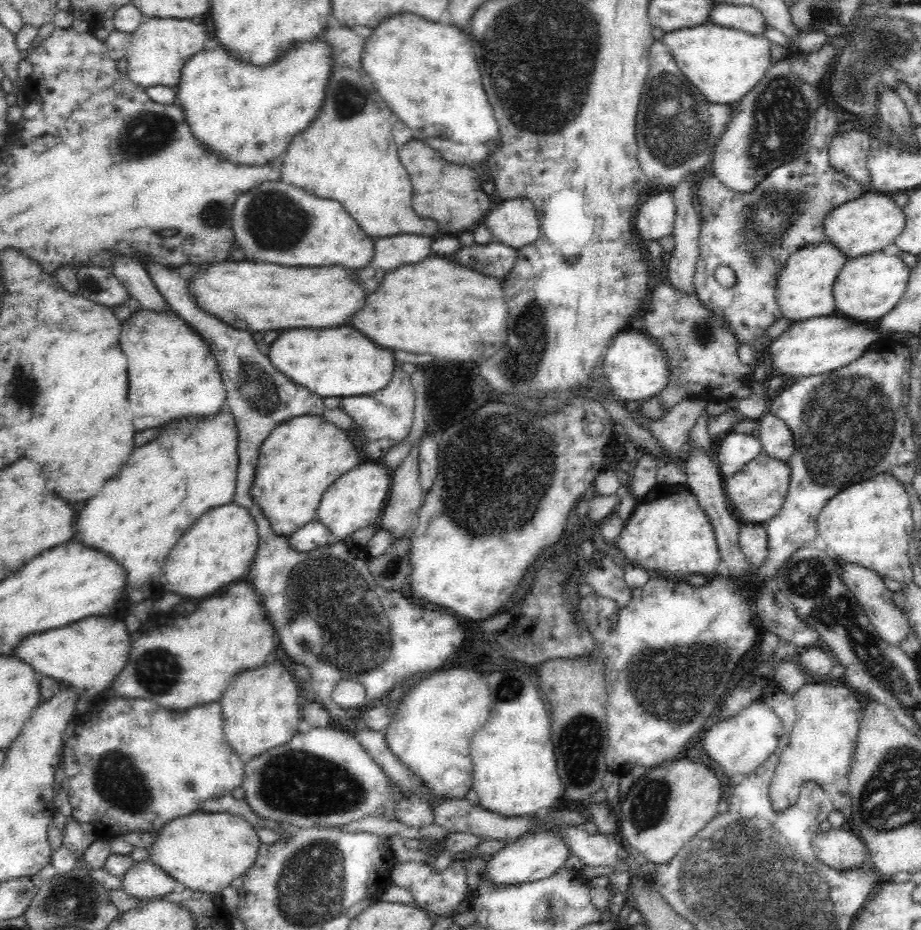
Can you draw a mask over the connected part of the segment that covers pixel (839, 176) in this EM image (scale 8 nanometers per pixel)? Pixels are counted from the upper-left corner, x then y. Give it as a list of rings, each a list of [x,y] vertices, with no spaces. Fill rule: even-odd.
[[[828,100],[821,102],[816,112],[816,132],[812,136],[812,146],[808,154],[796,157],[782,166],[770,171],[751,192],[730,189],[713,174],[709,168],[704,169],[696,182],[695,195],[700,203],[699,258],[694,273],[694,293],[702,307],[712,311],[716,317],[725,322],[725,326],[738,338],[738,346],[752,346],[758,339],[766,338],[768,328],[783,317],[782,309],[776,300],[776,285],[780,269],[784,268],[788,258],[798,249],[812,244],[826,242],[824,220],[838,206],[861,198],[864,188],[853,178],[832,166],[828,149],[836,131],[836,114],[828,108]],[[718,266],[728,266],[736,273],[736,284],[732,288],[724,288],[718,284],[714,271]]]

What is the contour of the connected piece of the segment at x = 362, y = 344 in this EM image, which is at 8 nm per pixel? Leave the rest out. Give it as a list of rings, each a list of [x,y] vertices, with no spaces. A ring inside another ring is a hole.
[[[349,324],[322,330],[284,330],[272,342],[267,355],[274,368],[321,397],[343,398],[382,390],[386,382],[390,382],[394,366],[397,365],[390,350],[376,346],[370,338]]]

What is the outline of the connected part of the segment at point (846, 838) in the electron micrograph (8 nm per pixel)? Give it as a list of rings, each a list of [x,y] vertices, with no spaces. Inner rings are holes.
[[[851,827],[848,830],[833,828],[828,832],[820,830],[813,836],[812,848],[824,866],[842,872],[861,869],[868,851]]]

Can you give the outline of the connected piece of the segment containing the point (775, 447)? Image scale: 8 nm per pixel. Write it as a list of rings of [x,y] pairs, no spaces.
[[[769,412],[757,420],[756,436],[760,439],[763,451],[788,463],[794,452],[794,439],[786,423]]]

